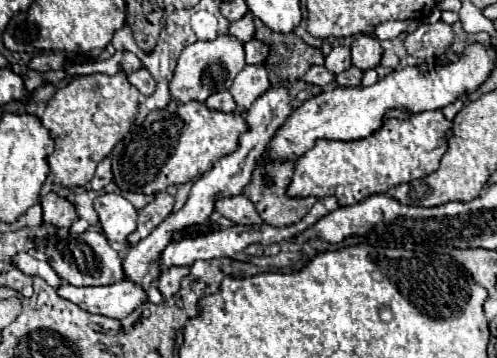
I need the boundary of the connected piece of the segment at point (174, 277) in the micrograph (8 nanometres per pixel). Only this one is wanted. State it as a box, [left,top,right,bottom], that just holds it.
[156,266,190,298]

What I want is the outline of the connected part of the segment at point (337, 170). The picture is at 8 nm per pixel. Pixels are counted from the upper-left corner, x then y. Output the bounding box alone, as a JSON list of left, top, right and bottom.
[288,110,452,206]

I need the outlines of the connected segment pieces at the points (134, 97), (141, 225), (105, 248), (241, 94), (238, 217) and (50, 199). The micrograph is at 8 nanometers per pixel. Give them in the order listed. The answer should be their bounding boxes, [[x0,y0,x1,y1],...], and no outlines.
[[40,72,138,188],[126,192,174,244],[38,230,122,286],[230,64,270,110],[216,194,262,224],[40,192,78,228]]

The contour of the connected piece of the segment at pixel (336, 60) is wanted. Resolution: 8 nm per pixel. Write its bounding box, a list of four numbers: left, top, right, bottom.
[324,46,352,74]

